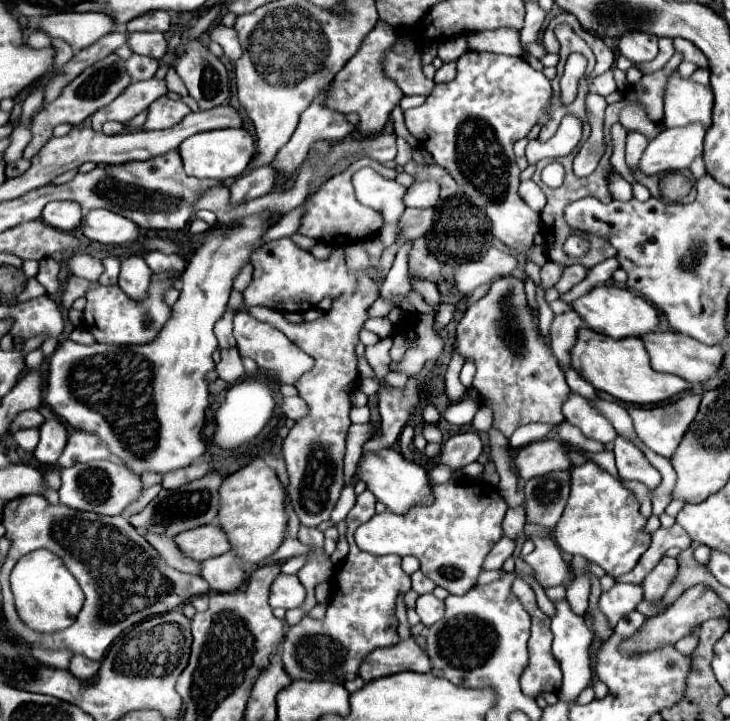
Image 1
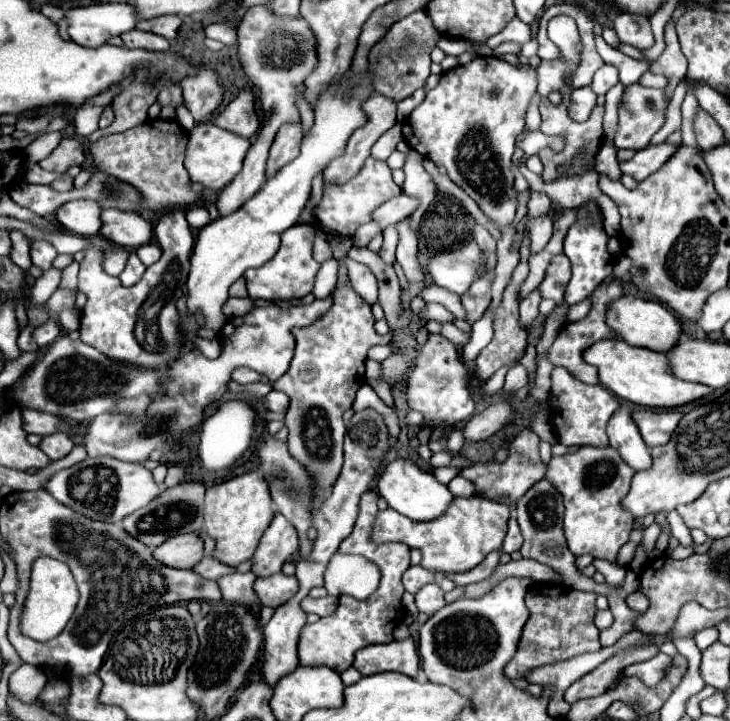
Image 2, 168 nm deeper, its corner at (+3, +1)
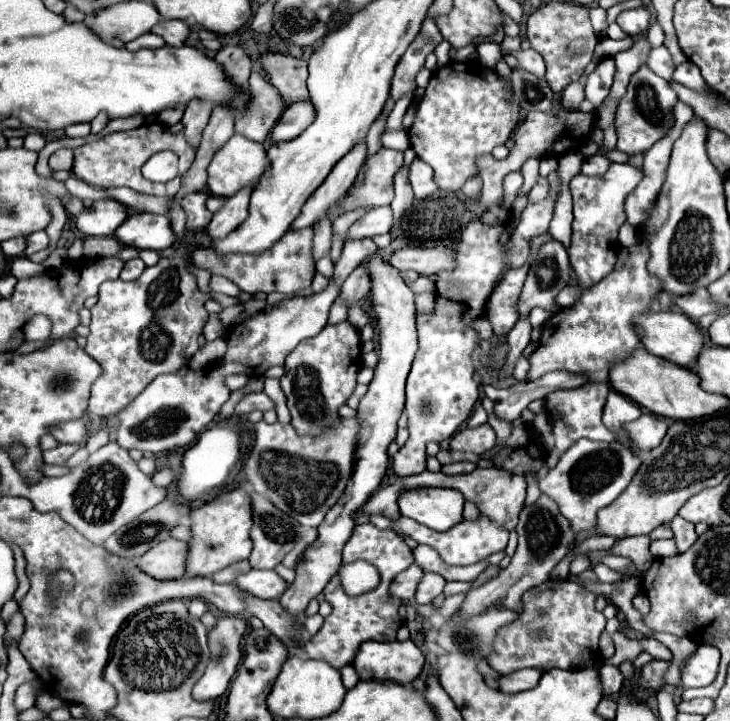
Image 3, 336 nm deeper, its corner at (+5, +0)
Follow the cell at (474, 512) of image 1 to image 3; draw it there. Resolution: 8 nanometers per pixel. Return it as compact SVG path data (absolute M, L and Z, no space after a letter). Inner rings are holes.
M373 514L373 516L369 518L369 522L373 522L373 524L375 524L377 528L381 528L381 530L393 530L393 532L397 532L399 536L407 536L407 538L417 540L419 544L427 544L427 546L435 548L437 554L443 558L443 562L447 562L449 566L469 566L469 564L475 564L475 562L479 562L479 560L485 560L485 558L489 558L491 554L505 550L507 540L509 540L509 532L507 532L501 524L493 522L491 518L487 518L487 516L483 516L483 514L479 514L477 520L467 520L467 518L463 518L457 526L453 526L453 528L447 530L447 532L435 532L435 530L431 530L431 528L427 528L427 526L415 522L415 520L409 520L409 518L405 518L405 516L401 516L401 518L397 518L397 520L389 520L389 518L381 516L381 514Z

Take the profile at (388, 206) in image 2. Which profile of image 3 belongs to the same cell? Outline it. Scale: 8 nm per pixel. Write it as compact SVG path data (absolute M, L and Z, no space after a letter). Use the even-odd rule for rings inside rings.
M389 206L371 208L357 222L351 224L345 238L347 240L349 238L373 238L377 234L387 234L387 230L391 228L391 222L393 222L393 218L391 218Z

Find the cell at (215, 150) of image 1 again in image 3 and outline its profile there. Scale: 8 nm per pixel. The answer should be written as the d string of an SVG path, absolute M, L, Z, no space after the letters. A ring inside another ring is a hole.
M233 134L233 138L229 138L229 142L225 142L213 156L207 172L209 172L209 180L207 180L207 188L213 196L221 196L221 198L229 198L233 196L237 190L245 188L245 186L257 186L259 178L263 176L263 172L267 170L269 162L267 162L267 154L263 144L247 140L241 134Z

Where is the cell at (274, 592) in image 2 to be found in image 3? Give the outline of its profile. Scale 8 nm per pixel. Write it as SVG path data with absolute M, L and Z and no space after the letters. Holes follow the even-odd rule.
M249 570L237 578L237 586L257 598L277 600L289 584L275 570Z

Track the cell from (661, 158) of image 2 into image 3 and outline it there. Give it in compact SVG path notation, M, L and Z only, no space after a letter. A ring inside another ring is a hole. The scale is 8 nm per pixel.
M611 164L611 168L605 172L603 178L589 178L583 174L577 174L569 188L573 196L573 236L571 236L571 246L569 246L569 260L577 276L575 286L565 286L561 294L557 296L559 306L573 306L577 298L581 296L581 290L591 288L597 284L601 278L605 278L615 262L617 262L617 232L619 226L627 220L623 212L623 202L625 196L645 178L641 168L635 168L631 164Z

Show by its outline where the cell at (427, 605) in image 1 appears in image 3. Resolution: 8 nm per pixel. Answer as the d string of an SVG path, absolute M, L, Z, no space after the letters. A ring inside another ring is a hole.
M425 574L423 580L419 582L419 588L417 588L417 594L415 594L415 602L419 606L431 604L433 598L443 594L443 586L445 586L445 580L439 574Z

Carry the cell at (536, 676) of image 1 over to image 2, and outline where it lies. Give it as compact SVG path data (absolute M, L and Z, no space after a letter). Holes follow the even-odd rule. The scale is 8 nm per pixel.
M533 583L525 595L525 603L527 609L531 611L531 617L523 627L517 653L507 663L503 673L509 679L521 679L523 673L527 673L529 669L555 661L565 661L587 651L597 651L601 643L599 643L599 629L593 623L597 611L595 597L597 597L595 593L575 591L573 587L557 583ZM565 593L567 593L567 605L565 605Z

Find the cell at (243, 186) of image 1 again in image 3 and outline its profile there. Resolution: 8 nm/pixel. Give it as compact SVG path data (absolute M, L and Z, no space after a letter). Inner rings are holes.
M299 102L291 104L285 114L277 120L275 128L271 130L271 140L277 142L289 142L297 138L305 128L313 124L313 106L311 102Z

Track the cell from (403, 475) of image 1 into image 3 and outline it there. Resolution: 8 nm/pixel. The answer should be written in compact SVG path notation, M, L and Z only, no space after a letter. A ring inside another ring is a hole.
M407 488L401 492L401 496L397 498L401 516L413 518L419 524L429 526L431 530L449 530L451 526L455 526L457 522L461 522L463 518L463 494L451 488Z

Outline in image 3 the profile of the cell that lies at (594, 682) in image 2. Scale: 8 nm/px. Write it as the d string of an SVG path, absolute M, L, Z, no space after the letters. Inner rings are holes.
M601 666L601 670L599 670L599 684L601 684L603 696L617 694L621 690L621 682L623 682L623 676L621 676L619 668Z

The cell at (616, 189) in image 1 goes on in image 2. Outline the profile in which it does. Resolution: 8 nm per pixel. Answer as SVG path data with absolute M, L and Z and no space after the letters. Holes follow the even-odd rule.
M603 139L599 153L595 157L595 171L605 173L611 179L621 179L621 169L619 169L619 161L617 161L617 147L613 145L613 141Z

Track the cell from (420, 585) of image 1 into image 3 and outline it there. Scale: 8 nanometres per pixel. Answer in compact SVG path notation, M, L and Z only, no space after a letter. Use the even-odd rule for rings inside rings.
M411 564L407 570L403 570L393 582L391 582L391 592L401 598L401 600L413 600L415 592L417 592L417 584L423 578L423 570L417 564Z

